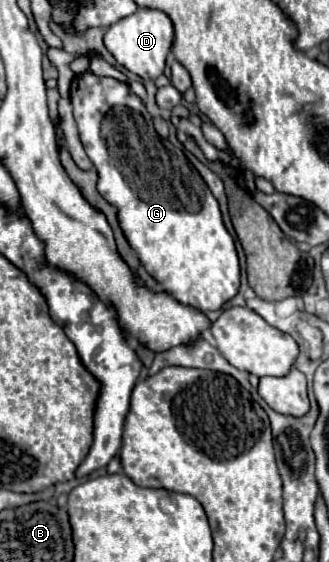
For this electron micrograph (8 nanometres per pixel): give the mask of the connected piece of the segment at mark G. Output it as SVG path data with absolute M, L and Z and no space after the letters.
M84 71L72 79L70 101L74 107L74 119L78 123L82 145L100 177L98 193L118 209L120 227L144 269L178 303L196 307L200 311L222 309L222 305L236 297L240 289L240 265L234 239L224 227L218 201L212 197L200 173L184 157L182 151L170 147L154 131L146 105L138 95L132 93L126 83Z

